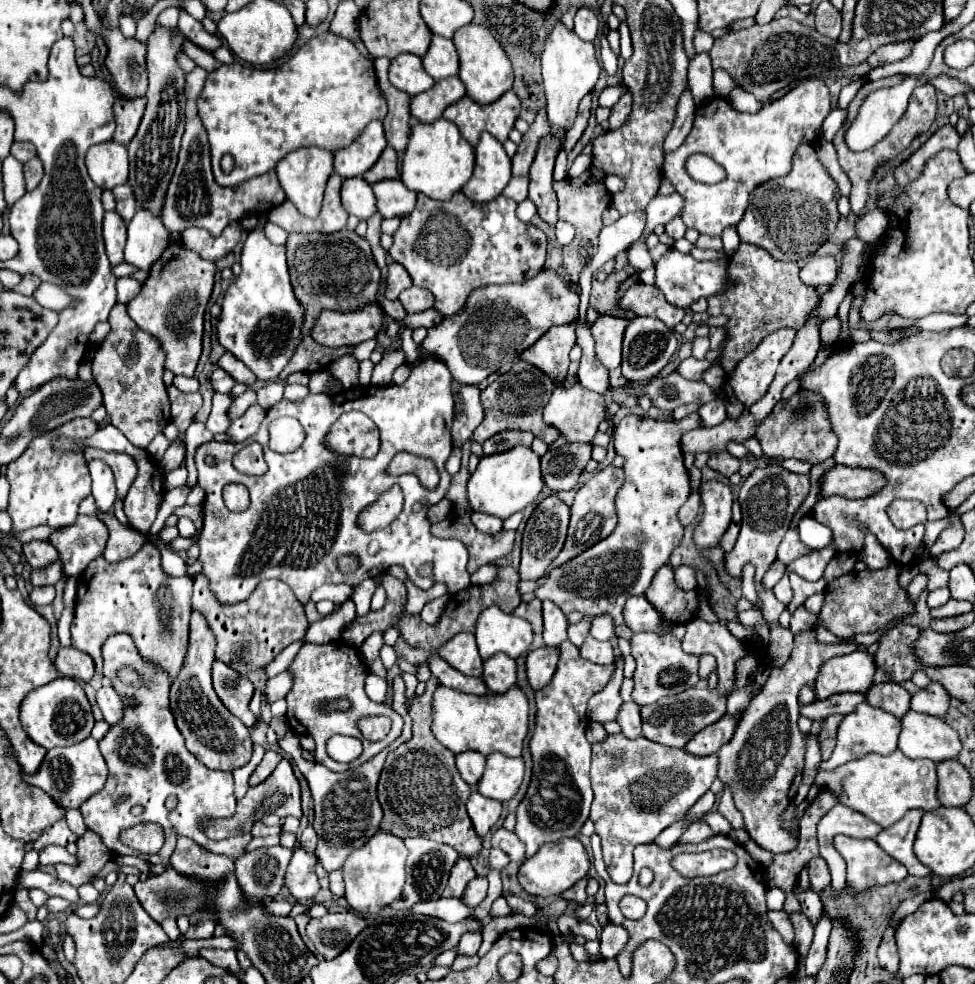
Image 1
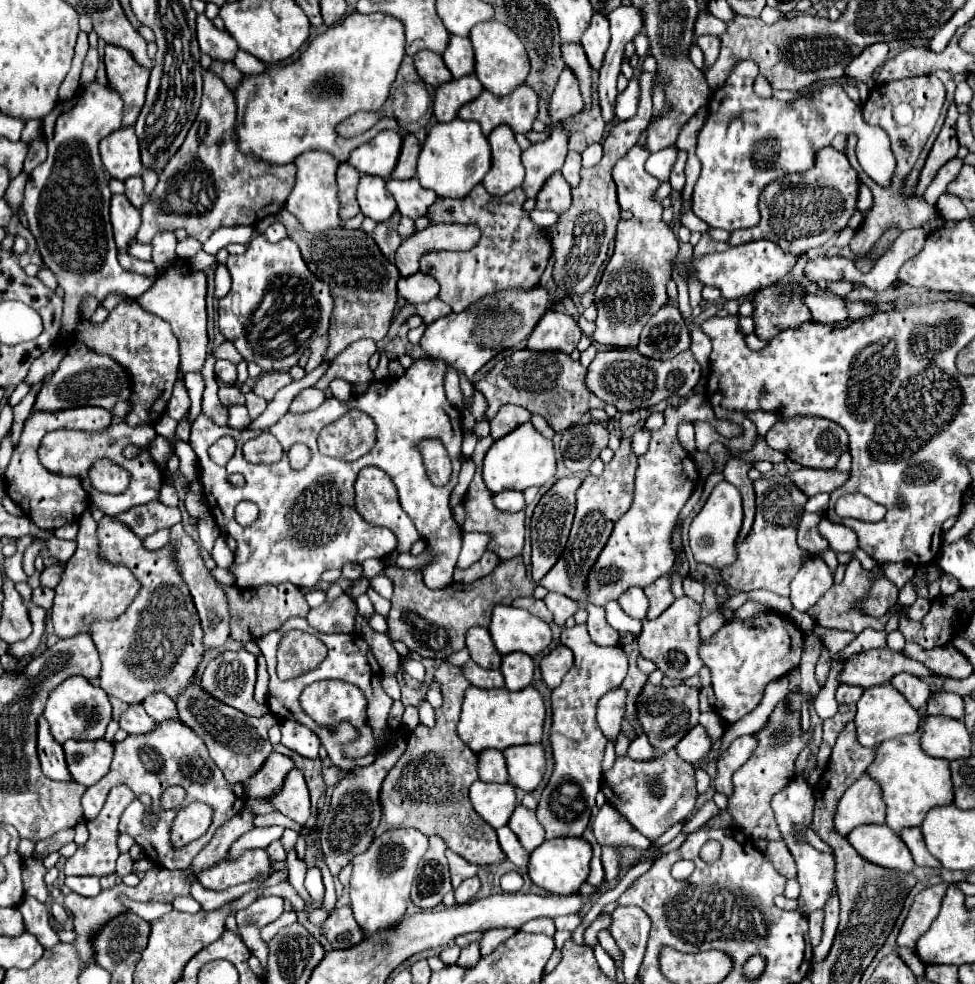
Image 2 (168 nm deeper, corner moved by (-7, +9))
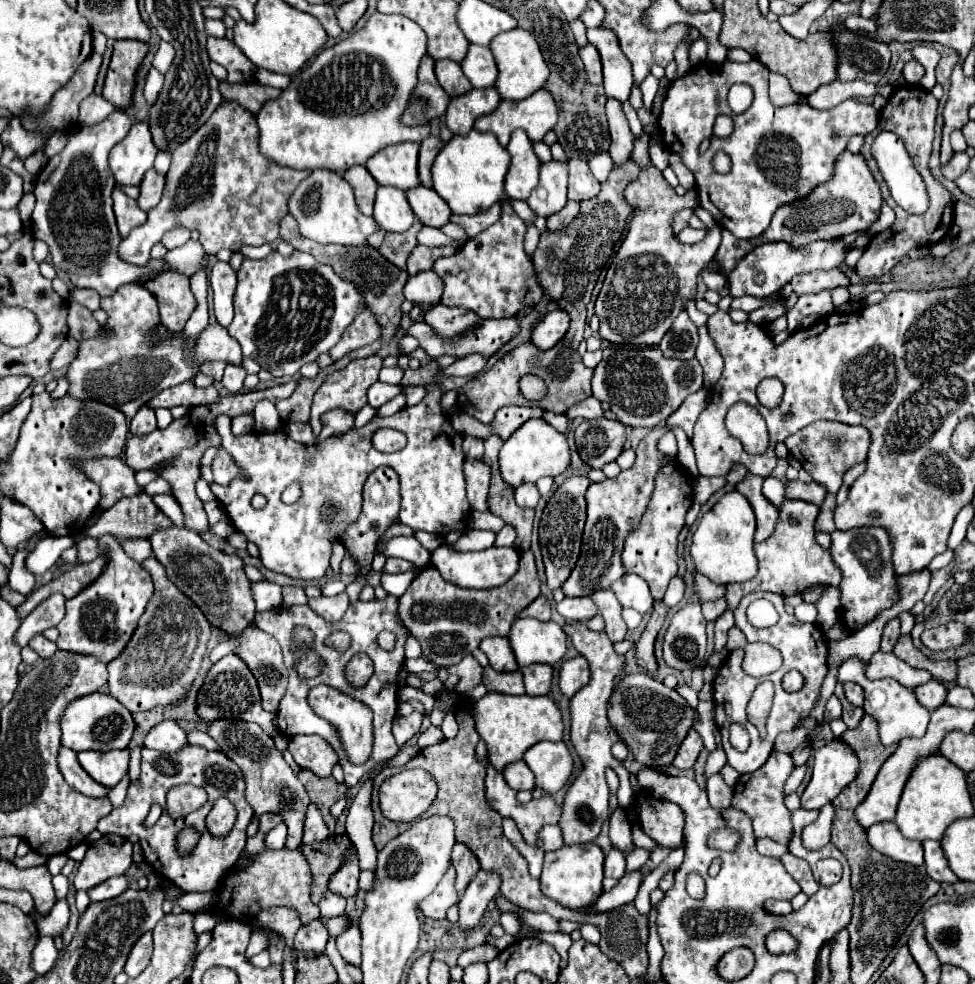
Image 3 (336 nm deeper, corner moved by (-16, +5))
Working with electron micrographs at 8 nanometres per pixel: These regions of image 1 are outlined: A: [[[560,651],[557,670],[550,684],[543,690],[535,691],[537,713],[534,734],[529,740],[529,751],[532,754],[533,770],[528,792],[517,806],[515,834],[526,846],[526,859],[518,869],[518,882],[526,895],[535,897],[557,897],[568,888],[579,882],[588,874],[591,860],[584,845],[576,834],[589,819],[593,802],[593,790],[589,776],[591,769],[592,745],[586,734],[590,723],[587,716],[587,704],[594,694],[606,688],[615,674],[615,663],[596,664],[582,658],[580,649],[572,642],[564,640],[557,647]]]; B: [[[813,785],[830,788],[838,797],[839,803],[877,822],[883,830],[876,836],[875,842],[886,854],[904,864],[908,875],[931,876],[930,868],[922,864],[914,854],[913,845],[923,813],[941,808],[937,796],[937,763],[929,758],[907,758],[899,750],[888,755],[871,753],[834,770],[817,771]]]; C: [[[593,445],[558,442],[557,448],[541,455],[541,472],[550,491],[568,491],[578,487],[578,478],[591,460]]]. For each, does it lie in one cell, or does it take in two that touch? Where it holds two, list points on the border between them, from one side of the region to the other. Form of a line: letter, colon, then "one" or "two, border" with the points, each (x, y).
A: two, border (575, 837), (563, 837), (555, 842), (552, 841), (545, 844), (526, 859)
B: two, border (922, 813), (918, 809), (912, 808), (894, 824), (883, 829)
C: one

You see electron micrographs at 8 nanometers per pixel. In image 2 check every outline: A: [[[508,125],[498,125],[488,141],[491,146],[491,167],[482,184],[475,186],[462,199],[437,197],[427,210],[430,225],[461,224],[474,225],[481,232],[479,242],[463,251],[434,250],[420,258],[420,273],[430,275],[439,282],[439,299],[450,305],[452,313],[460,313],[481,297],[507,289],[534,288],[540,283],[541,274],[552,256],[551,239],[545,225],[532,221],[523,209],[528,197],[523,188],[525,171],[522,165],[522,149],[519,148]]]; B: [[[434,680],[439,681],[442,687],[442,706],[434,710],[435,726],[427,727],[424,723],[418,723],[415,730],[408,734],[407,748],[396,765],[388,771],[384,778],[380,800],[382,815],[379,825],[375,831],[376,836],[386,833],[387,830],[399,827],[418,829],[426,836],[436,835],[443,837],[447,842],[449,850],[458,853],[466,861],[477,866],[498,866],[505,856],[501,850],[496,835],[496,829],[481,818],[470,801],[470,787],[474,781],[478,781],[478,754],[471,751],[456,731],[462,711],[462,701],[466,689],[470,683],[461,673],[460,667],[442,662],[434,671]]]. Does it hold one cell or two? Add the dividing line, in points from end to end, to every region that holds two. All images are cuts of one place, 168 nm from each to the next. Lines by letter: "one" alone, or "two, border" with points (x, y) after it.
A: two, border (482, 183), (482, 186), (489, 193), (495, 195), (502, 195), (516, 186), (519, 187)
B: one

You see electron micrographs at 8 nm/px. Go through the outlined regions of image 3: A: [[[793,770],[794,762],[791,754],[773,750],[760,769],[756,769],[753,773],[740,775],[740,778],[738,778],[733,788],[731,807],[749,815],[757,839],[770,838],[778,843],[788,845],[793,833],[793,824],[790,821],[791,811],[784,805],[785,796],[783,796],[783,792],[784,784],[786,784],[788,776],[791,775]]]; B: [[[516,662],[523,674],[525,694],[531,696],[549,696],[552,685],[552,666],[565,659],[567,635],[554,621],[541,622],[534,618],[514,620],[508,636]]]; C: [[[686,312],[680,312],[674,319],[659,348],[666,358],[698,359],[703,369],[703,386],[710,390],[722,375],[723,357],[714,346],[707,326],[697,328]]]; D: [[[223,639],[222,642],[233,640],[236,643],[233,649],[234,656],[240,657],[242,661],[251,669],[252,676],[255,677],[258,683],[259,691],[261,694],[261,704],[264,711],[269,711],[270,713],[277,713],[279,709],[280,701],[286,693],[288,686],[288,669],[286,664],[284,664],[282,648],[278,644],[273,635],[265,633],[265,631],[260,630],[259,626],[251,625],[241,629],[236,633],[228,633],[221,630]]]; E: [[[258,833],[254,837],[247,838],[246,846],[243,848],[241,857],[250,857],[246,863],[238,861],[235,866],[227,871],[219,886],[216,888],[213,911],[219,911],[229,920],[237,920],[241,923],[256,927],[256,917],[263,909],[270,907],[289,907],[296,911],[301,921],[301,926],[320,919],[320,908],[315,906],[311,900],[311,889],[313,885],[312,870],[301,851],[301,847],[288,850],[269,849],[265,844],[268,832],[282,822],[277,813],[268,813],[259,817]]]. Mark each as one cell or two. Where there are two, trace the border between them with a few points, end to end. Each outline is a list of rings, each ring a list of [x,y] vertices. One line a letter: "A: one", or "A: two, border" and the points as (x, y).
A: one
B: two, border (551, 666), (547, 663), (533, 663), (524, 665), (521, 668)
C: two, border (698, 328), (697, 343), (695, 357)
D: one
E: one

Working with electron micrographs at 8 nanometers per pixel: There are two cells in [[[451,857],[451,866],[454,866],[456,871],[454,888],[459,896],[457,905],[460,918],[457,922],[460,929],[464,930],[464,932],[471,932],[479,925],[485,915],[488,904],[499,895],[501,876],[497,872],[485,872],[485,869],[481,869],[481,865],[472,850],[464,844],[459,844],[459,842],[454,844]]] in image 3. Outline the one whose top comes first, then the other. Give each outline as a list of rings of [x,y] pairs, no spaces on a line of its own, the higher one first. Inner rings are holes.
[[[459,842],[454,844],[451,857],[451,866],[454,866],[456,871],[454,888],[458,896],[462,896],[467,885],[470,884],[470,880],[481,869],[481,865],[472,850],[464,844],[459,844]]]
[[[480,869],[470,880],[466,890],[459,896],[459,921],[458,925],[464,932],[471,932],[479,925],[488,904],[499,895],[501,876],[497,872],[485,872]]]

